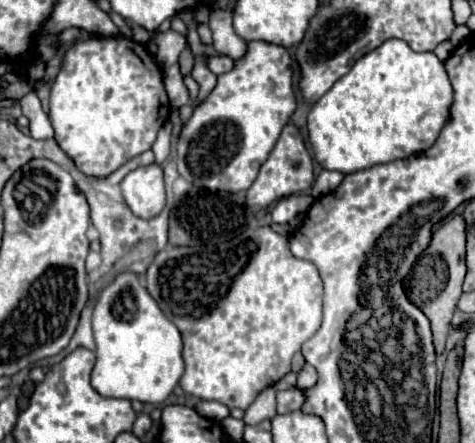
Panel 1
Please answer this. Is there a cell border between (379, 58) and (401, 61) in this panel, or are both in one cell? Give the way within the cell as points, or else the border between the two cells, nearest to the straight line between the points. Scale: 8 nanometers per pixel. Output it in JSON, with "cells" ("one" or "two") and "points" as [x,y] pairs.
{"cells":"one","points":[[388,69]]}

